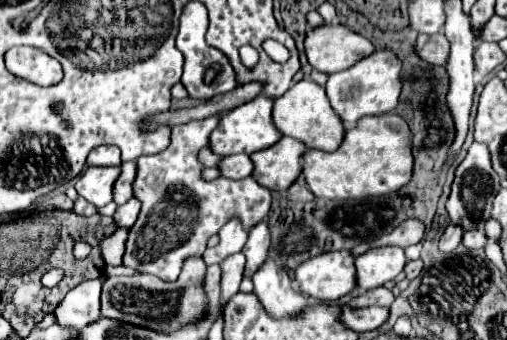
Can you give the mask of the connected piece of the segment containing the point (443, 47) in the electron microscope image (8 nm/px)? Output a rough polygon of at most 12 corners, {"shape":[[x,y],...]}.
{"shape":[[443,33],[417,37],[417,53],[433,65],[449,59]]}

